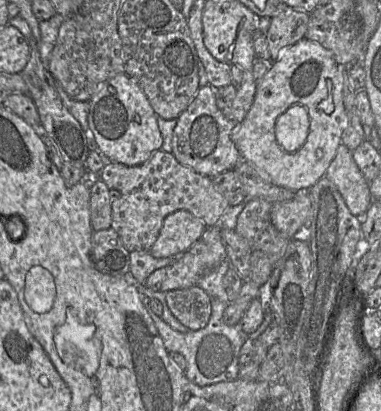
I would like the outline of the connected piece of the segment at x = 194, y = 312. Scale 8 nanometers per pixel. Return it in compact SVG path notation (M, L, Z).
M198 286L164 292L173 316L191 331L207 326L212 307L208 294Z

